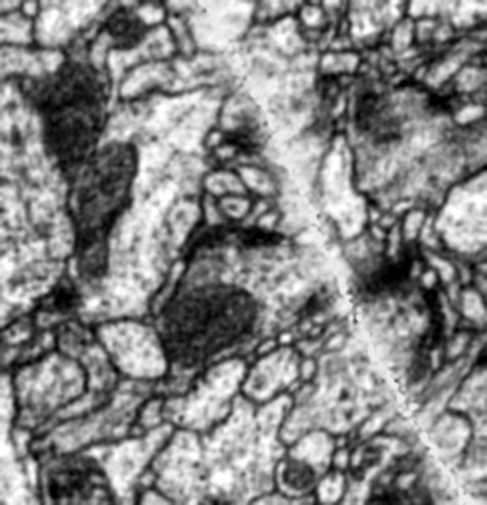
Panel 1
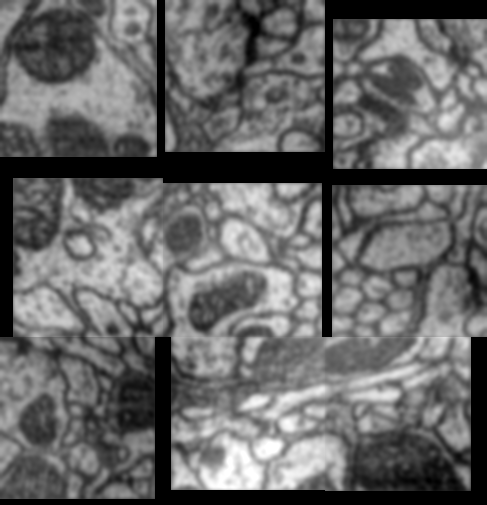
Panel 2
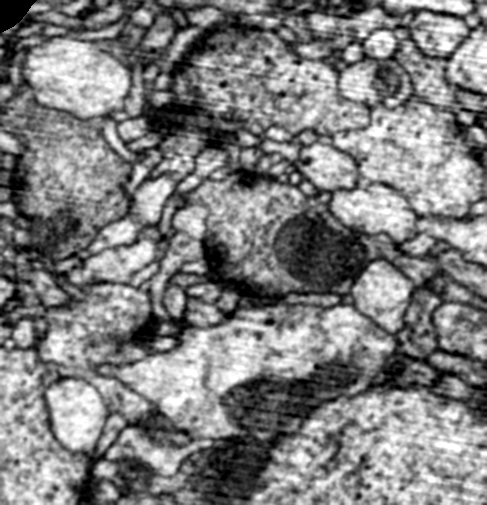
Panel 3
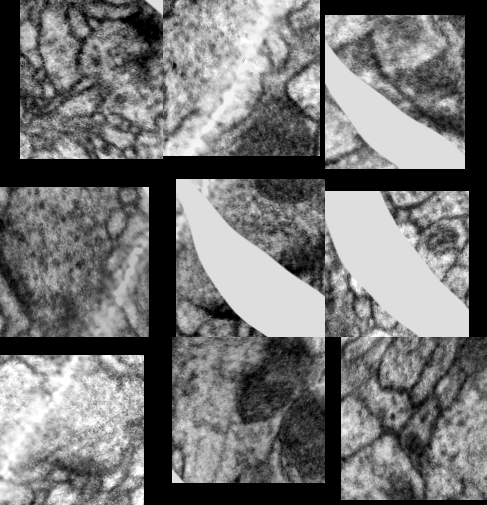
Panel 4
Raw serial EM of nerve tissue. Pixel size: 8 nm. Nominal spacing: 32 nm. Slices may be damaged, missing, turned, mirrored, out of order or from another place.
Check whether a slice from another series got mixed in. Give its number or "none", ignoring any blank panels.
2

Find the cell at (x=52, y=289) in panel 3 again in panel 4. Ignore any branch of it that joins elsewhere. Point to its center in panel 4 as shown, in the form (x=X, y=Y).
(x=82, y=104)

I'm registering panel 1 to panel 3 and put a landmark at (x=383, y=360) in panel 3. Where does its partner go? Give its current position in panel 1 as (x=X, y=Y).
(x=79, y=301)

